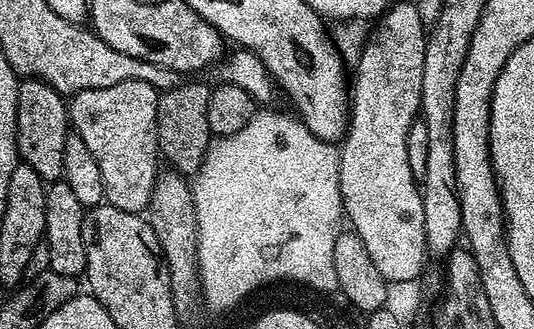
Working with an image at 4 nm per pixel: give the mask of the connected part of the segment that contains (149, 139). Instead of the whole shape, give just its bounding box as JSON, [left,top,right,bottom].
[68,80,159,213]

